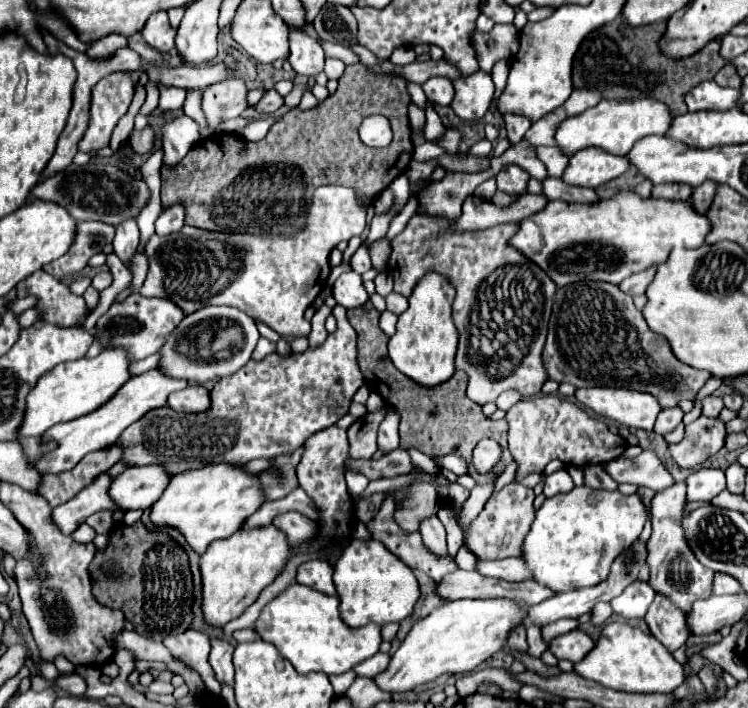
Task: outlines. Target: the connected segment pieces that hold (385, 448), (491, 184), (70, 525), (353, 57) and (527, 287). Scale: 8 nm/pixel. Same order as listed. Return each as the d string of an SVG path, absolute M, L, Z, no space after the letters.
M391 409L391 413L387 413L387 417L383 419L383 425L379 425L379 437L377 437L377 447L385 455L399 447L397 425L399 425L399 419L395 417L395 411Z
M487 179L485 183L481 183L477 189L475 189L475 195L477 197L481 197L481 199L491 199L493 195L495 195L495 191L497 191L497 187L495 187L495 179Z
M101 473L95 477L93 483L89 483L85 489L81 489L73 499L67 503L59 505L53 509L53 521L57 521L59 529L63 533L71 535L89 515L97 511L119 511L119 505L109 497L109 487L111 487L111 475Z
M335 43L335 54L325 54L325 56L339 59L345 65L352 65L359 62L358 55L353 53L348 47L345 47L345 45L341 45L341 43Z
M417 213L409 219L407 227L391 241L387 271L395 281L397 293L409 297L415 283L429 271L445 273L455 285L457 297L453 303L453 319L459 329L459 349L455 363L457 369L463 369L469 375L467 397L479 405L495 401L507 389L519 389L525 397L533 397L549 379L543 367L541 353L547 337L547 323L551 317L557 285L539 265L533 265L533 261L511 247L509 239L517 231L519 223L501 223L483 231L451 231L449 219Z

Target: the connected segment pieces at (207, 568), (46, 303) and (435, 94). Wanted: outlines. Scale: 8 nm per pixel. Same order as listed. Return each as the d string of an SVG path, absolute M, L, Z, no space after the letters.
M273 523L241 529L229 539L213 541L211 549L201 555L205 621L211 625L225 625L231 619L237 619L249 605L255 603L259 593L283 573L289 555L291 547L287 535Z
M45 271L33 273L17 285L17 297L27 295L39 297L37 309L43 313L45 321L55 325L75 325L87 311L83 297L73 295L67 285L55 281L55 277Z
M433 77L433 79L425 81L421 87L433 105L449 105L453 101L455 89L453 89L451 81L445 77Z

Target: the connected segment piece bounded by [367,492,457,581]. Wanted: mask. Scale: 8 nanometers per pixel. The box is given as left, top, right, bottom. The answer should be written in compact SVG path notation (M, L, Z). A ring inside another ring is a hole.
M387 492L385 503L381 505L379 513L371 521L367 521L367 529L373 535L373 539L381 541L393 555L405 561L405 565L423 569L435 581L439 581L443 573L457 569L453 557L431 557L419 533L403 533L403 529L397 525L393 517L393 511L395 511L395 503L391 501L391 494Z

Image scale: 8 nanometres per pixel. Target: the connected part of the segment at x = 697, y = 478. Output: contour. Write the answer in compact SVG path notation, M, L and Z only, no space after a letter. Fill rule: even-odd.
M701 469L685 479L687 501L711 501L725 489L725 473L719 469Z

